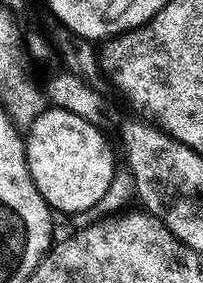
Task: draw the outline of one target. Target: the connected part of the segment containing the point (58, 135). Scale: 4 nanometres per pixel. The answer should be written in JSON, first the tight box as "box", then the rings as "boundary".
{"box":[24,106,116,212],"boundary":[[[53,106],[41,110],[40,116],[28,124],[24,156],[38,193],[53,212],[88,211],[107,193],[116,163],[112,160],[112,147],[100,130],[97,124]]]}

